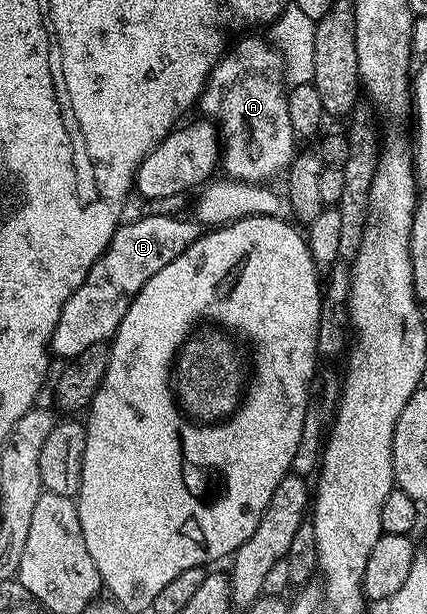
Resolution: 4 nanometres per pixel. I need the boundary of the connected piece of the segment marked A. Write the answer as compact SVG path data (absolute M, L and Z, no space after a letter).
M238 37L222 53L205 82L205 89L199 99L199 110L206 119L215 123L221 143L220 169L225 169L224 177L235 182L268 183L268 178L277 178L286 173L295 161L299 135L291 128L291 112L287 112L289 96L285 60L282 51L272 41L261 38Z

